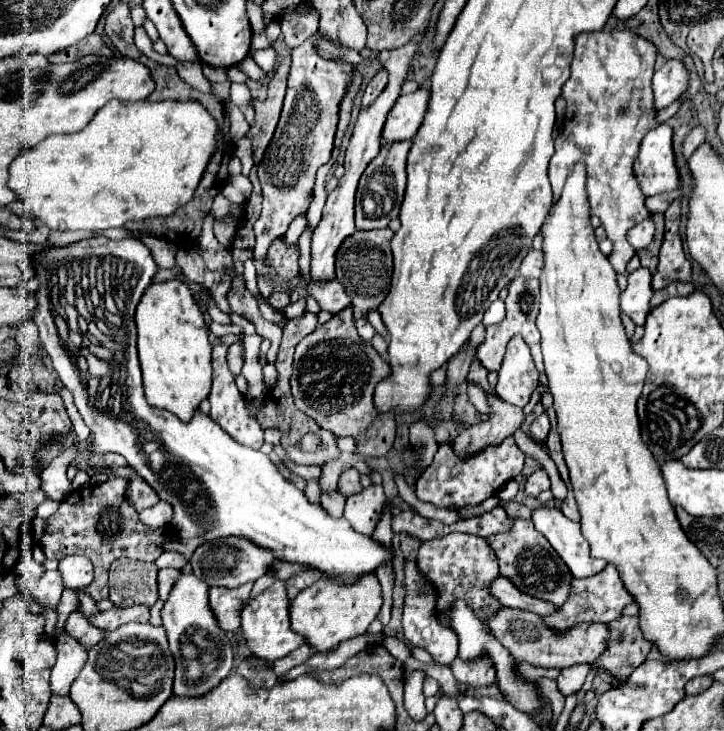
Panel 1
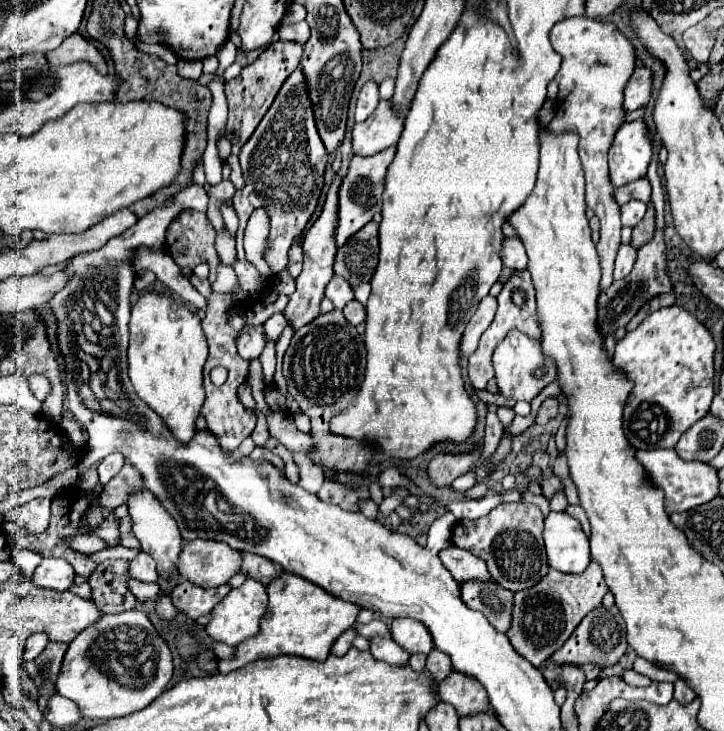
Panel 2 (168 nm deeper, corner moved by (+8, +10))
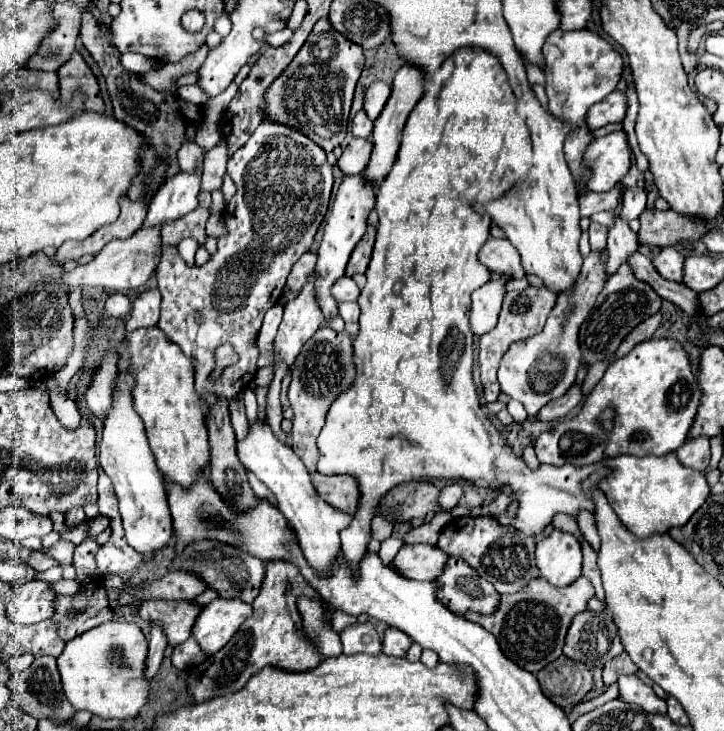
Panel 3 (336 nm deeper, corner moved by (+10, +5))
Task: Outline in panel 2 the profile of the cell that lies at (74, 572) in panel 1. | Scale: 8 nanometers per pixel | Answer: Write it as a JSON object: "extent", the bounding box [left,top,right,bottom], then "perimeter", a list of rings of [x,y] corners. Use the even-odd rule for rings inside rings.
{"extent":[31,559,75,593],"perimeter":[[[43,559],[37,565],[37,569],[31,577],[31,583],[41,589],[53,589],[57,593],[63,593],[73,585],[73,577],[75,577],[75,571],[67,561]]]}

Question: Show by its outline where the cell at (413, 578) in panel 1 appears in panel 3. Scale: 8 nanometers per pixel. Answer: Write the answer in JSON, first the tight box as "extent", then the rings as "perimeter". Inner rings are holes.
{"extent":[383,628,413,656],"perimeter":[[[387,628],[383,636],[383,652],[389,656],[405,656],[407,650],[413,646],[413,640],[397,628]]]}

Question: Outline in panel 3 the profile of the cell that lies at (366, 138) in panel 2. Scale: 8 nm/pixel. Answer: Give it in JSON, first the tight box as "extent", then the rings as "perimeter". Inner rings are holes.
{"extent":[337,138,373,174],"perimeter":[[[353,138],[347,148],[343,150],[337,166],[343,170],[343,174],[359,174],[369,164],[373,152],[373,138]]]}

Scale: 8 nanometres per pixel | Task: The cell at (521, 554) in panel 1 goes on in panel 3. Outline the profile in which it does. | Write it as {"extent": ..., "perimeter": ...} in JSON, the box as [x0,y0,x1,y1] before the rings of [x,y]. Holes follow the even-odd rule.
{"extent":[439,518,539,594],"perimeter":[[[455,518],[451,520],[439,536],[439,548],[449,556],[463,558],[477,574],[489,580],[499,594],[515,594],[525,588],[533,578],[539,576],[539,568],[535,562],[535,542],[537,536],[523,534],[513,526],[499,524],[497,518]]]}

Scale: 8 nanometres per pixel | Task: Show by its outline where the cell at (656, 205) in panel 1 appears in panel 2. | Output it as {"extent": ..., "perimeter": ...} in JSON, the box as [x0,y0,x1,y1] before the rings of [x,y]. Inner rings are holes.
{"extent":[613,177,651,205],"perimeter":[[[647,177],[639,179],[639,181],[629,181],[627,185],[617,187],[613,197],[615,197],[615,201],[619,205],[623,205],[623,203],[627,203],[631,199],[639,199],[643,203],[649,203],[651,201],[651,183],[649,183]]]}

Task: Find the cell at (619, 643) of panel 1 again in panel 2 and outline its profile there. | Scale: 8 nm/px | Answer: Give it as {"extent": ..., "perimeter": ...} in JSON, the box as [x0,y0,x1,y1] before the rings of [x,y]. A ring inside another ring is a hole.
{"extent":[551,607,627,667],"perimeter":[[[597,607],[587,617],[579,623],[575,633],[569,637],[569,641],[551,657],[555,663],[571,663],[571,665],[585,665],[593,663],[599,667],[615,665],[623,653],[627,651],[627,641],[625,641],[625,623],[617,611],[617,607]]]}

